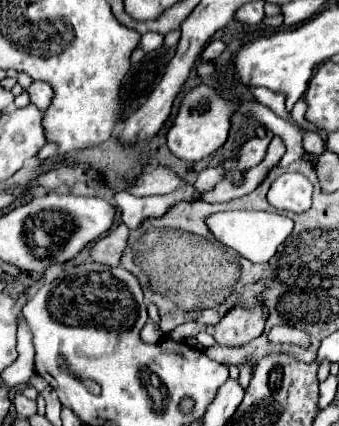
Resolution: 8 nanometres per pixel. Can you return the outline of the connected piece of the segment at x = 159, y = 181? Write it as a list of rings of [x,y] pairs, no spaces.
[[[157,166],[157,168],[145,172],[145,176],[141,176],[135,184],[131,184],[129,192],[135,196],[155,196],[155,194],[173,192],[175,188],[179,188],[183,184],[185,182],[181,182],[165,166]]]

